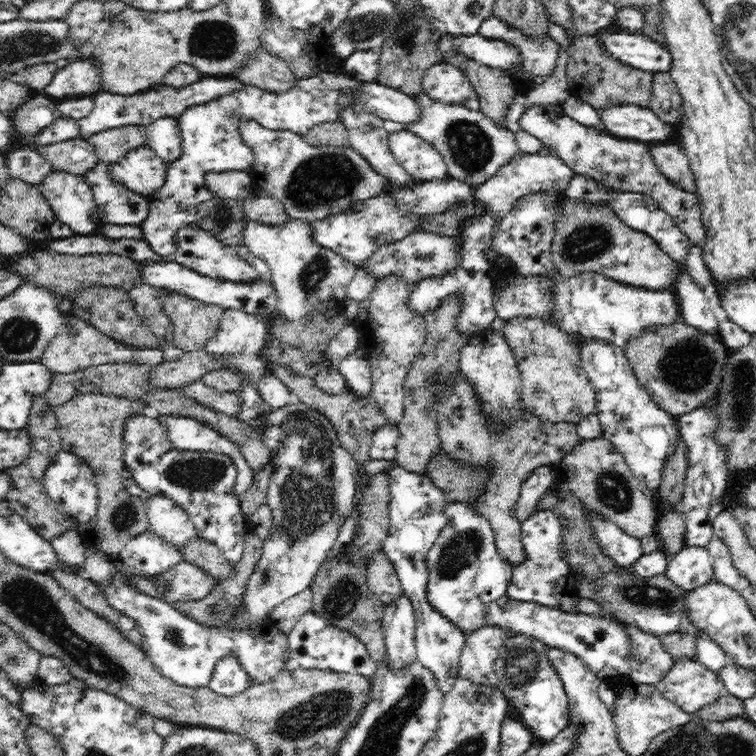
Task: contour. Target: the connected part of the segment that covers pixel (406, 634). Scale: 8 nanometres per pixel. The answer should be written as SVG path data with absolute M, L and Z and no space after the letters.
M400 594L395 602L384 607L381 622L388 662L394 670L404 669L417 660L416 615L412 601L406 594Z

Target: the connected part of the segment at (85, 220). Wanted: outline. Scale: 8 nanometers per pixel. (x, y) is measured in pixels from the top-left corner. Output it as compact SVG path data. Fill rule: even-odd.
M53 170L44 177L40 189L44 199L52 207L52 213L54 213L56 220L68 224L74 234L92 235L100 228L102 219L98 213L92 189L84 176Z

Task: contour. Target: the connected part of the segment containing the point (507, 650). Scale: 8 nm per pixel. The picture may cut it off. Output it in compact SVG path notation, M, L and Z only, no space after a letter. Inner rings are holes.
M516 631L505 638L493 666L493 672L497 676L496 687L518 710L517 718L521 718L521 722L528 729L532 729L535 738L544 743L552 742L560 731L565 730L573 722L564 682L548 657L550 648L551 646L546 645L544 641Z

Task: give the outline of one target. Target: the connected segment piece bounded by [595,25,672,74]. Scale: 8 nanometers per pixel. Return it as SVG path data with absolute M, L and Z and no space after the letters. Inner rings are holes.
M618 25L595 33L610 57L634 68L654 73L669 72L672 56L664 44L654 42L643 33L630 33Z

